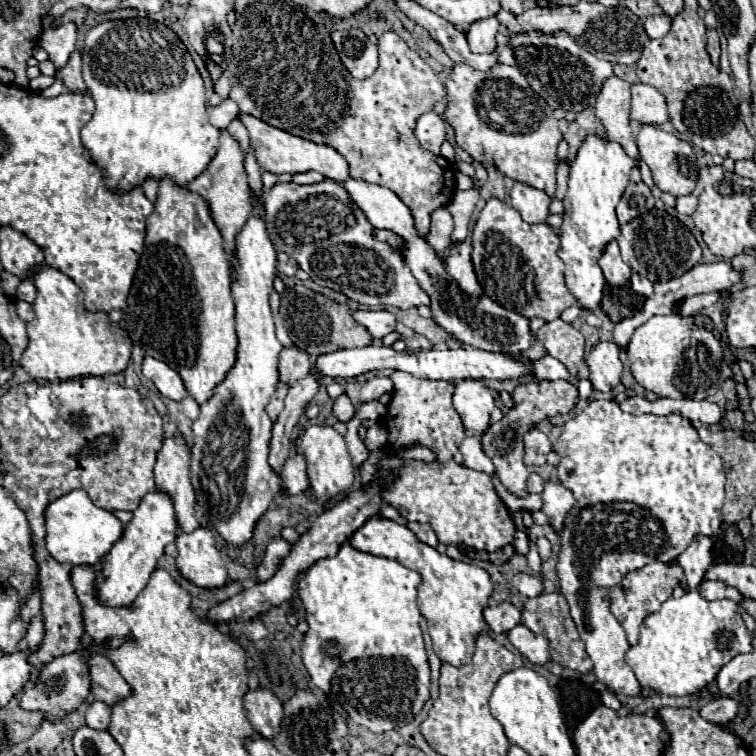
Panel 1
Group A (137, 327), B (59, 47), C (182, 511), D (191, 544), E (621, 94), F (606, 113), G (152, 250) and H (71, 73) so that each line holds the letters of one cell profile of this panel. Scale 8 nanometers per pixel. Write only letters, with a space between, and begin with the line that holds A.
A G
B
C
D
E F
H

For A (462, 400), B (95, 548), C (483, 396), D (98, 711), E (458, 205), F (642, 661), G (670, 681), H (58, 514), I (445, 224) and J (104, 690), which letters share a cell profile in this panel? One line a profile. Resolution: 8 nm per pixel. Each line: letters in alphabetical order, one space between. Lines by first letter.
A C
B H
D
E
F G
I
J

